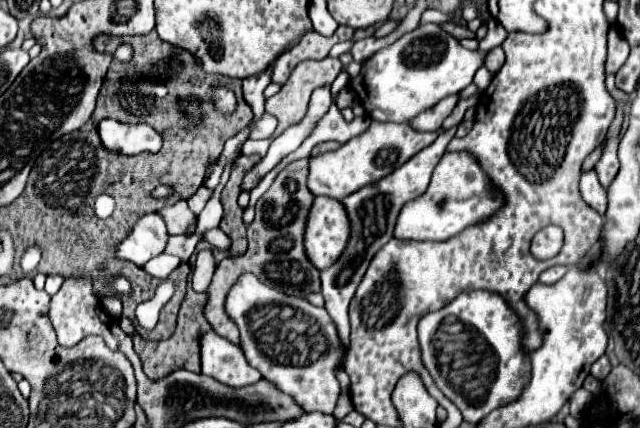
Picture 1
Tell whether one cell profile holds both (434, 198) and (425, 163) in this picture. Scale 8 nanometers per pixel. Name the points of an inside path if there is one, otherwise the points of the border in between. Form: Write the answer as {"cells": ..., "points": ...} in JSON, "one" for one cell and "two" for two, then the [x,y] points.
{"cells":"two","points":[[394,238],[394,228],[401,209],[405,206],[405,203],[417,199],[417,197],[426,192],[433,171],[446,152]]}

